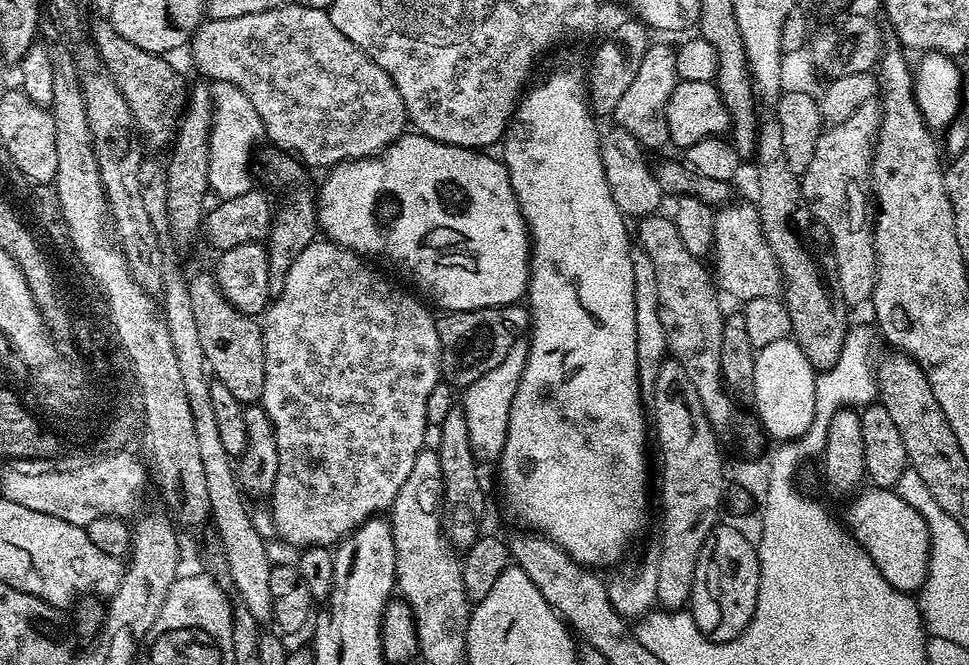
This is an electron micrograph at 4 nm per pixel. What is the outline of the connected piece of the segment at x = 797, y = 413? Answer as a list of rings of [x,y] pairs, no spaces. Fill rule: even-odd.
[[[789,338],[762,346],[756,353],[754,362],[754,386],[750,393],[756,399],[754,415],[761,428],[776,442],[798,439],[814,422],[814,392],[817,371],[806,354]]]

